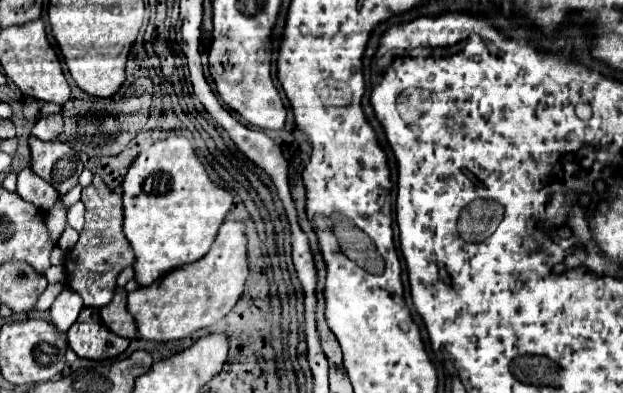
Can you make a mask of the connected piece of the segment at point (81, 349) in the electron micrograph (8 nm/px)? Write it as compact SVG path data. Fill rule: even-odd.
M82 308L80 316L68 330L68 344L80 358L106 360L122 354L130 340L112 334L100 322L98 308Z

